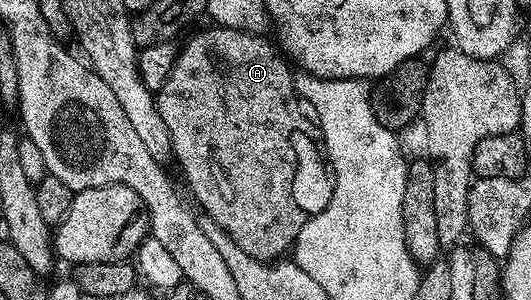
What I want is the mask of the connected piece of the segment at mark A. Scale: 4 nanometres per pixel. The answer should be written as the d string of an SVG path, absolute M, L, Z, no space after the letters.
M216 25L212 29L204 29L196 33L176 53L176 61L172 64L170 75L164 80L156 93L156 106L162 115L162 123L172 136L172 153L180 160L180 169L188 180L188 189L196 196L198 204L204 208L203 212L211 217L218 227L222 227L250 255L259 261L271 261L285 256L284 253L296 244L298 231L304 226L300 222L300 209L292 205L292 193L288 193L288 185L292 185L292 149L288 149L288 129L292 129L292 97L296 93L296 82L293 70L288 70L290 61L275 44L271 45L267 36L259 33L247 33L241 29L231 29L225 25Z

